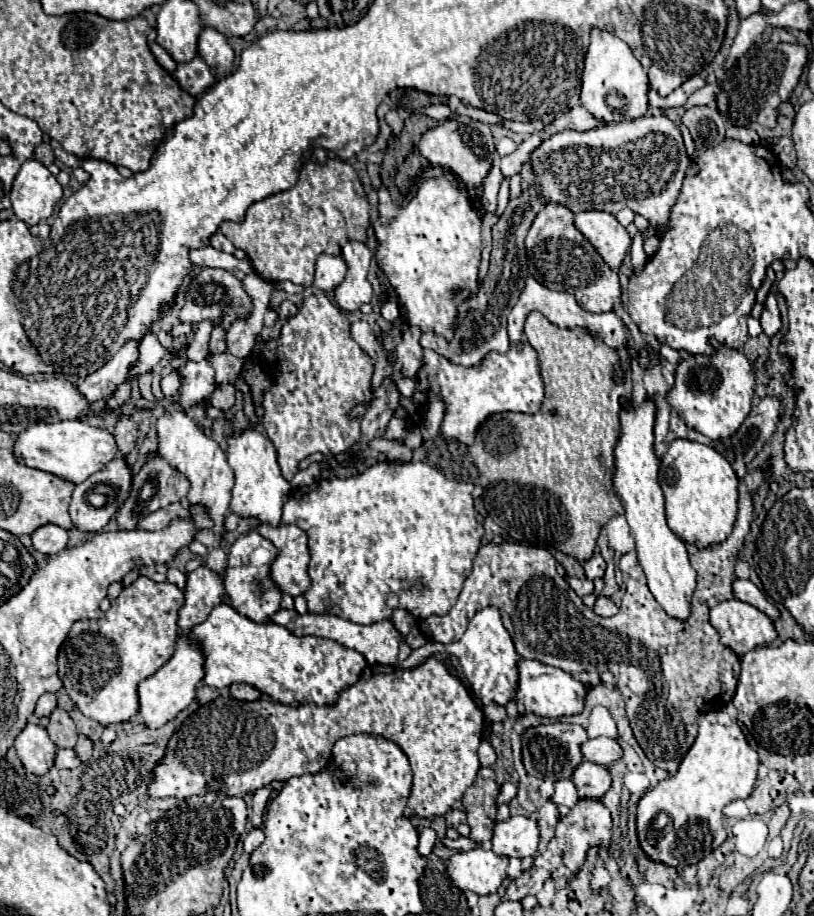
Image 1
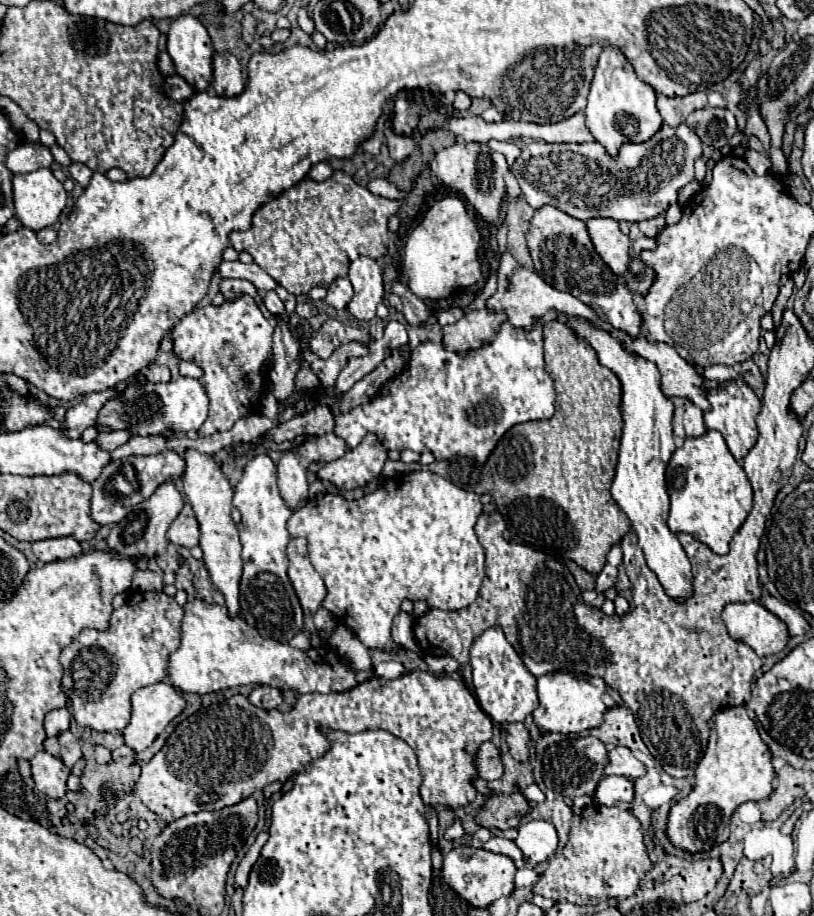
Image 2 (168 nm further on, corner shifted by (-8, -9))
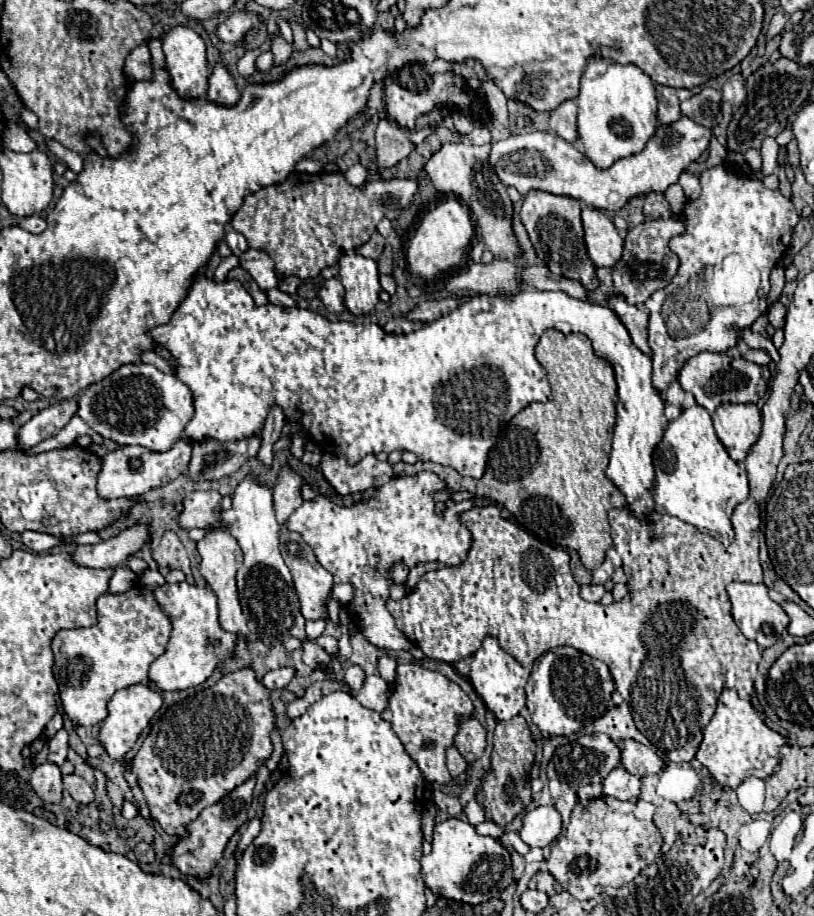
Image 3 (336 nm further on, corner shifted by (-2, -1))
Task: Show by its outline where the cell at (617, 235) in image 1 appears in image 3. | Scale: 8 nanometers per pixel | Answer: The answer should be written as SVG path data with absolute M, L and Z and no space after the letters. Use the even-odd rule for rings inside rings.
M596 208L582 210L584 242L594 266L614 266L622 258L624 240L612 220Z

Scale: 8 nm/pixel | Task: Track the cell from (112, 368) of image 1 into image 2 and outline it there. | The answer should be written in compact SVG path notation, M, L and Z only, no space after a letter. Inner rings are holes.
M114 388L104 392L92 392L86 394L76 406L72 406L66 412L66 436L80 438L88 426L94 426L94 418L98 418L98 410L102 410L102 406L110 398L114 398L114 392L116 392Z

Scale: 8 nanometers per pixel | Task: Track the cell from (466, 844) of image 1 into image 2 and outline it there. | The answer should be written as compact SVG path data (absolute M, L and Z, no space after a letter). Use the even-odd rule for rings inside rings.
M492 836L488 842L480 844L480 848L488 850L488 852L494 852L494 854L504 854L508 858L512 858L516 864L522 864L522 852L520 848L512 842L512 840L506 840L506 838L498 838L498 836Z

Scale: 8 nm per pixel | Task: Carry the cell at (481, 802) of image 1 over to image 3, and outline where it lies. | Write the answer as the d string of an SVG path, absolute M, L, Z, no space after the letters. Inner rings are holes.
M514 716L508 722L496 724L490 770L482 778L482 786L476 792L476 802L484 808L486 820L506 826L518 814L522 814L526 810L526 806L532 802L530 768L534 764L534 754L536 754L536 742L522 716Z

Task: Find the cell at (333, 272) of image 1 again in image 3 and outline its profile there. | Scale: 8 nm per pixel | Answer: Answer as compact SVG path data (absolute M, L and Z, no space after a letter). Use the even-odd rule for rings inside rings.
M330 278L322 284L320 292L318 292L320 300L324 302L324 306L334 312L334 314L340 314L344 310L344 286L338 278Z

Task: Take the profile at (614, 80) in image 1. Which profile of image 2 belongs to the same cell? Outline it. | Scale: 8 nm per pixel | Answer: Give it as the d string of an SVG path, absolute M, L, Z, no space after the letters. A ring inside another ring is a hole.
M604 46L600 54L584 114L588 130L612 156L616 156L624 142L646 142L662 126L662 116L656 110L654 88L634 74L628 58L616 46Z

